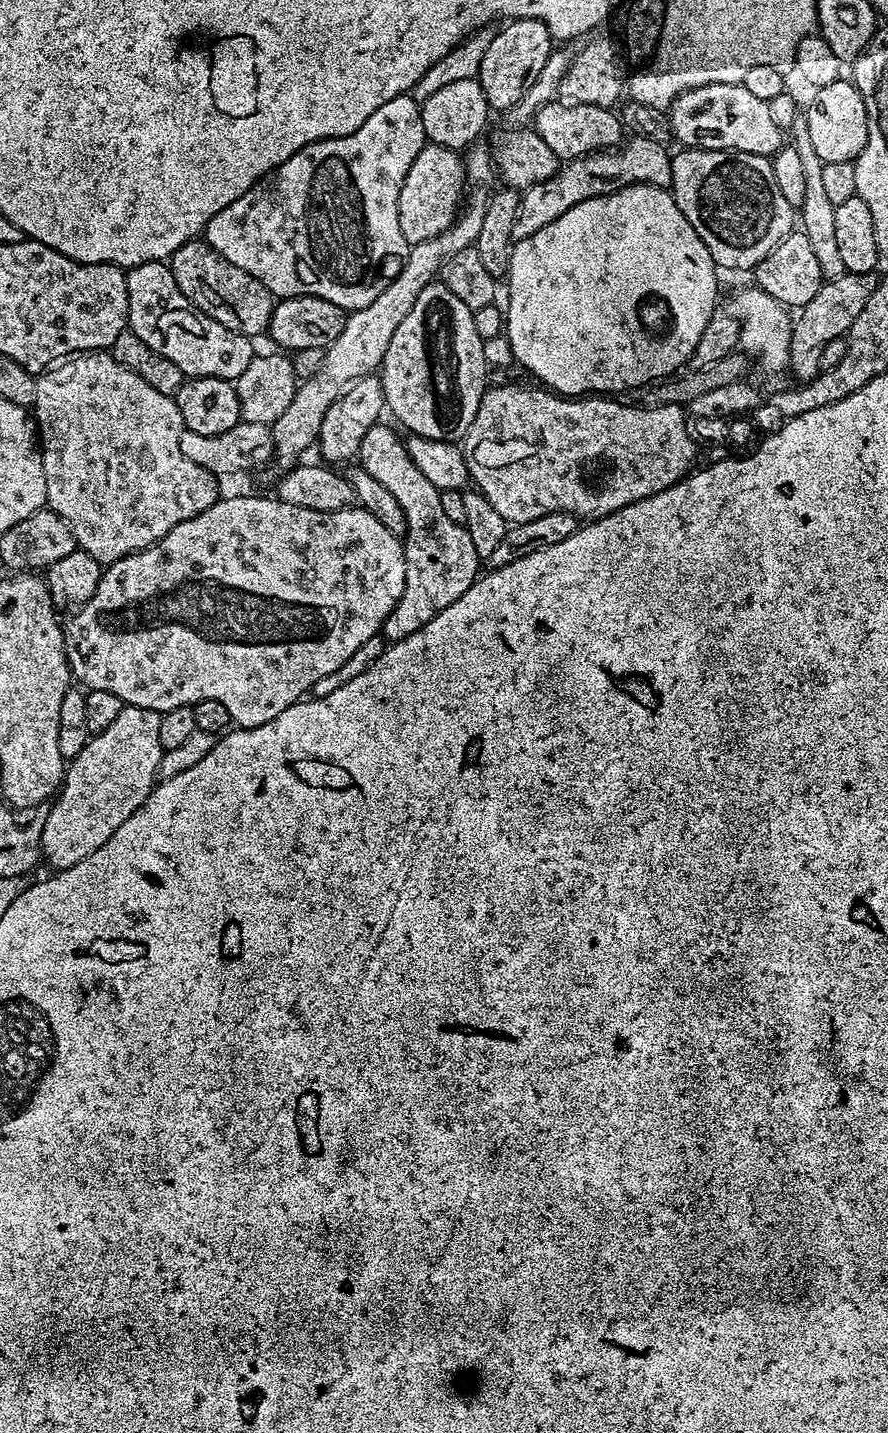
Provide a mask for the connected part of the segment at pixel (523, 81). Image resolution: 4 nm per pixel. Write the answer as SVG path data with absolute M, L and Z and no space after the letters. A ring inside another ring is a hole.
M514 20L503 25L504 28L484 48L480 56L480 73L478 79L482 86L482 94L486 94L489 109L507 110L513 108L534 86L538 74L542 74L542 66L552 57L554 41L550 30L537 20Z

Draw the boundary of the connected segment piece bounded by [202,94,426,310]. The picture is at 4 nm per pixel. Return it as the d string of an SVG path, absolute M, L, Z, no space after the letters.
M405 94L398 98L390 98L390 102L386 102L386 106L378 106L378 110L374 110L374 114L370 114L370 118L366 118L366 122L362 122L362 126L358 126L354 134L319 140L298 150L298 154L286 158L282 166L263 176L255 186L246 190L246 194L242 194L242 198L234 198L234 202L230 202L226 210L218 210L218 214L210 218L210 222L202 233L208 247L213 248L220 255L221 260L230 262L238 266L238 270L246 270L246 274L258 278L258 282L262 282L262 286L266 286L266 290L270 290L273 297L326 298L326 302L334 302L334 306L345 310L370 306L370 302L374 302L374 298L378 298L378 294L382 294L382 290L386 290L394 277L402 270L410 247L406 238L402 238L402 226L398 226L398 194L402 194L402 182L406 182L406 174L410 174L410 166L414 166L414 158L418 158L418 154L424 149L426 143L422 130L420 104L414 97L415 95Z

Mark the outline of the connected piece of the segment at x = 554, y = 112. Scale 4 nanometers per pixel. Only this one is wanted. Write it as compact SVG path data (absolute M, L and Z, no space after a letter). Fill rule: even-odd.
M557 98L536 109L534 131L561 161L567 162L589 152L611 149L625 139L626 129L621 117L614 113L612 108L604 108L601 104L573 104Z

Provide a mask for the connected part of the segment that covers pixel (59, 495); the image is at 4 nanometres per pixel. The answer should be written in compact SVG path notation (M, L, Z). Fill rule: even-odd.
M111 351L81 352L55 366L47 369L43 374L36 376L36 403L34 405L34 424L38 429L38 447L44 457L44 469L46 470L46 494L48 495L47 507L59 514L70 526L70 530L76 539L79 551L90 554L90 558L97 560L100 565L107 566L118 562L123 556L129 556L131 552L141 552L143 548L149 548L156 544L174 526L202 514L211 504L221 499L222 491L218 485L217 477L207 472L198 462L190 462L186 454L182 454L180 435L186 429L182 422L182 414L178 414L178 406L173 397L162 394L146 382L146 378L138 378L132 370L126 370L119 364Z

